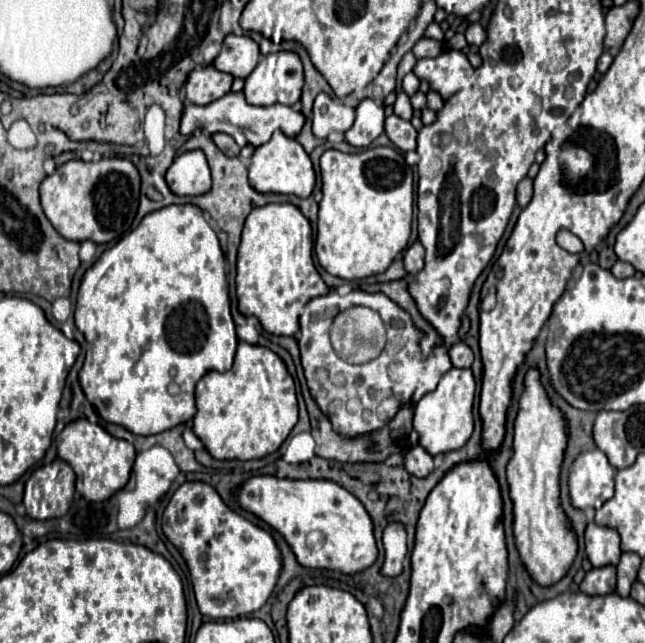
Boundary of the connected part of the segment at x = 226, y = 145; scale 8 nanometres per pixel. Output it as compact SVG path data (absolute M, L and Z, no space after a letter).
M214 134L212 140L214 140L214 144L216 144L226 156L238 156L238 154L240 154L240 146L234 142L232 136L226 136L226 134Z

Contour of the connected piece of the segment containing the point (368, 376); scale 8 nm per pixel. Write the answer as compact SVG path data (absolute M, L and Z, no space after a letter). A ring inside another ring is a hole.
M332 290L326 296L318 296L306 304L304 314L300 316L300 356L304 374L310 386L312 398L318 402L320 410L330 418L334 428L344 436L354 436L366 430L374 430L384 426L394 418L402 402L408 398L418 400L424 388L424 360L420 354L420 332L414 328L410 316L394 304L384 294L368 294L360 290L352 290L346 296L340 296ZM352 306L366 306L376 310L386 326L388 342L386 352L382 352L376 360L368 364L350 364L342 360L332 344L330 344L330 326L336 314L348 310Z

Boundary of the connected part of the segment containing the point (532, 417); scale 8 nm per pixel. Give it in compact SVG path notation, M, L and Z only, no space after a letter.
M538 366L528 368L514 418L514 452L506 466L506 478L514 506L512 530L516 548L528 574L540 586L552 586L562 580L578 554L576 532L560 506L560 468L568 440L566 416L550 400Z

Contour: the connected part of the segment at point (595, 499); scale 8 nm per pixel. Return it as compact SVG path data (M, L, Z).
M598 448L582 452L570 470L570 498L578 509L600 508L614 496L614 474L606 454Z

